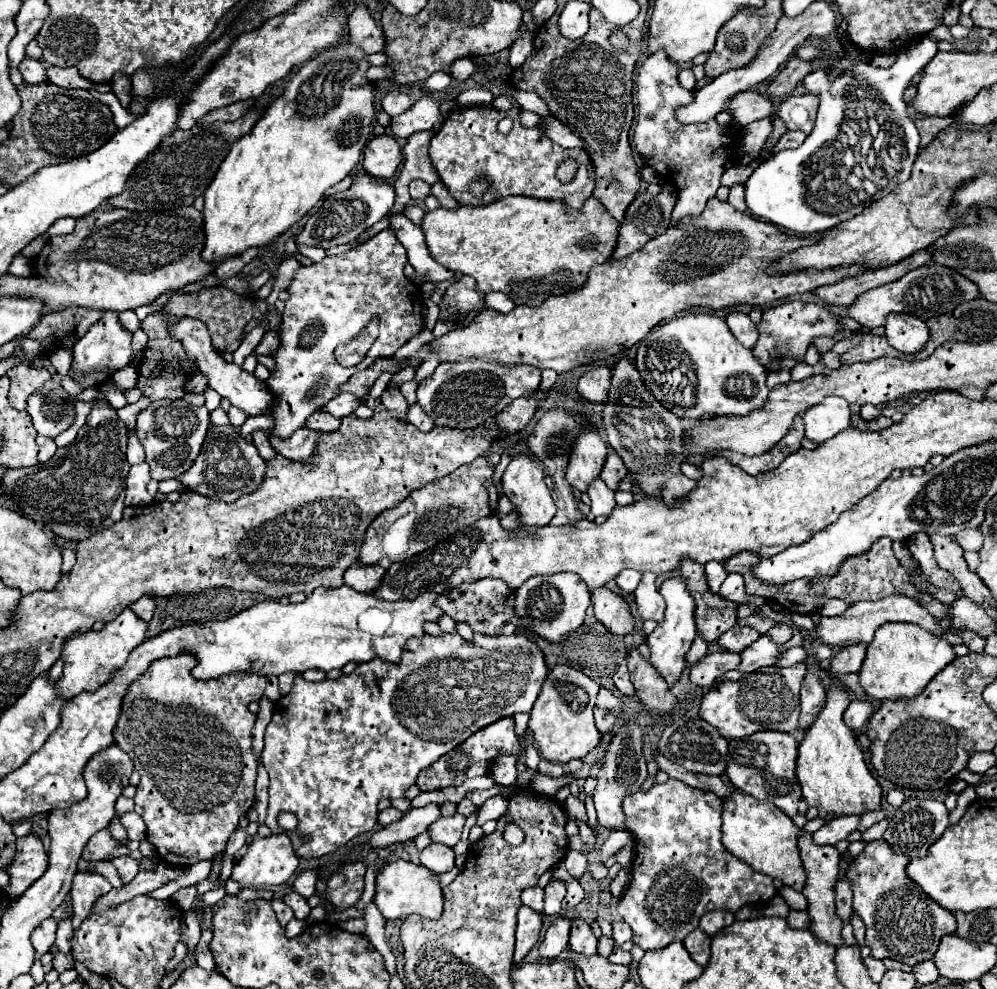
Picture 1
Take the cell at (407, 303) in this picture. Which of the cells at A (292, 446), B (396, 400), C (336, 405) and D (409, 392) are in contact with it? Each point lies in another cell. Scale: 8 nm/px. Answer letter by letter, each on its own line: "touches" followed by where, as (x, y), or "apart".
A: touches (288, 436)
B: apart
C: touches (329, 399)
D: apart

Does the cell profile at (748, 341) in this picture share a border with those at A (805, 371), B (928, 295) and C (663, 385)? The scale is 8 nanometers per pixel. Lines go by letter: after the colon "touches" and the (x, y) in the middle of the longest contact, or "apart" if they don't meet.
A: apart
B: apart
C: touches (735, 336)

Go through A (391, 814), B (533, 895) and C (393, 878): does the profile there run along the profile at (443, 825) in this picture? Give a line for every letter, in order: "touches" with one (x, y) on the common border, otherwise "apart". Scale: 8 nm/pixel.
A: apart
B: apart
C: apart

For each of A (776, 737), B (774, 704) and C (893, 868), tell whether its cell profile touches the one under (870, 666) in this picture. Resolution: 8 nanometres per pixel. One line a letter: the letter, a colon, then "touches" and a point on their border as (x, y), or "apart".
A: apart
B: apart
C: apart

